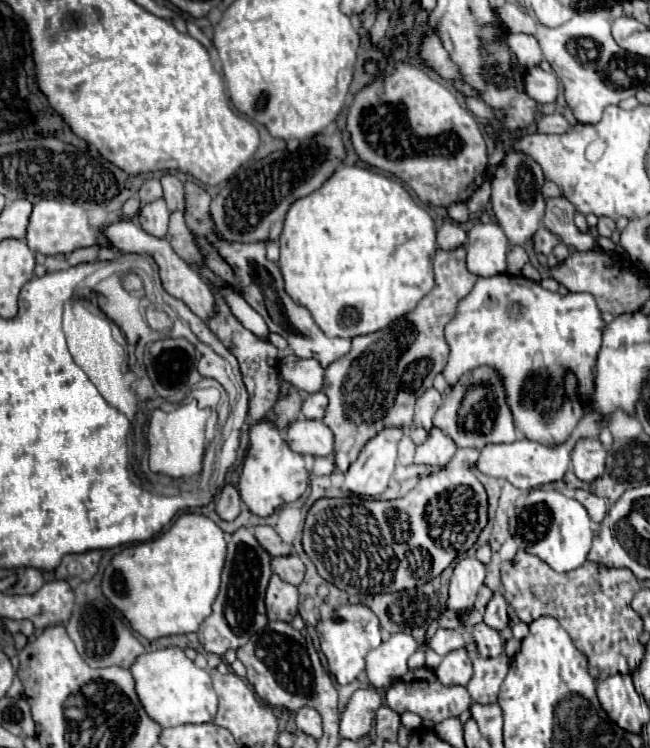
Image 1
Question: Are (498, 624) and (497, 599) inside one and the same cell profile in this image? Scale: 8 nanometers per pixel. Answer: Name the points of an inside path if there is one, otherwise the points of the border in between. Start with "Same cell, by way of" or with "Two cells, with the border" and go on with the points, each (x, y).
Same cell, by way of (502, 623), (503, 616), (503, 608)

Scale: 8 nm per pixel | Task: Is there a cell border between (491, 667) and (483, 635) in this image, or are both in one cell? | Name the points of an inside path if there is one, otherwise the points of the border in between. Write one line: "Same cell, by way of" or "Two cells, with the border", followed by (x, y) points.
Two cells, with the border (469, 634), (473, 636), (478, 652), (483, 657), (498, 657), (499, 655), (502, 655), (504, 653)

